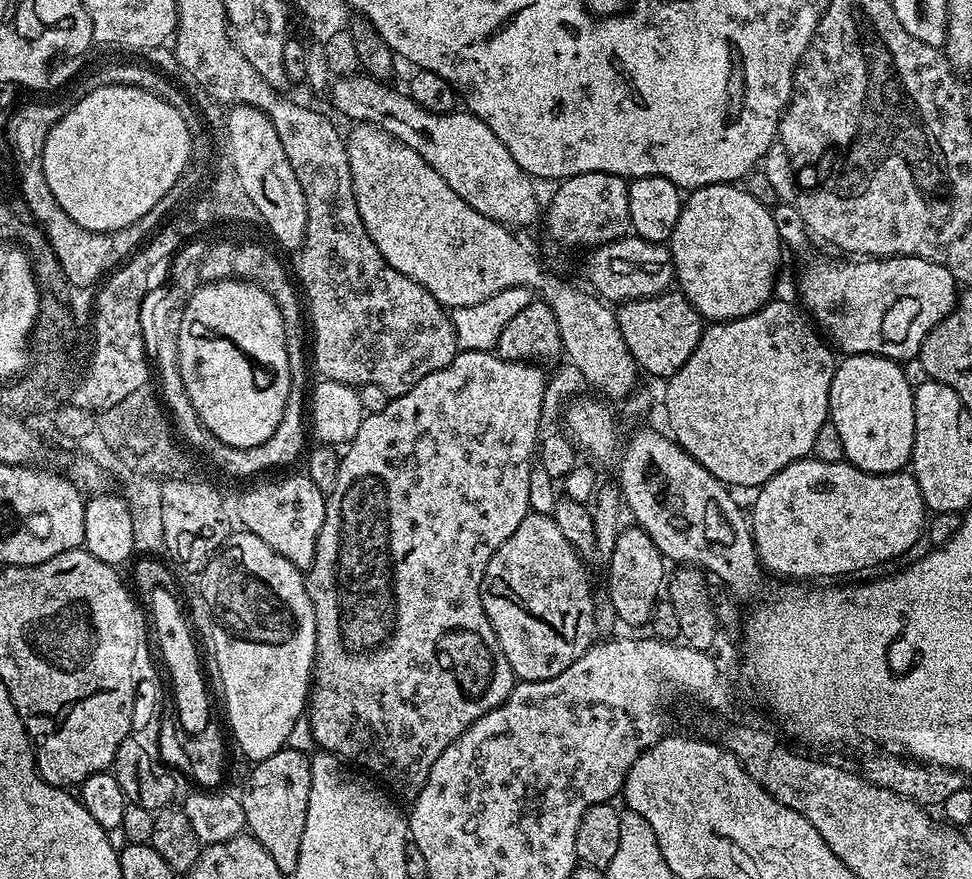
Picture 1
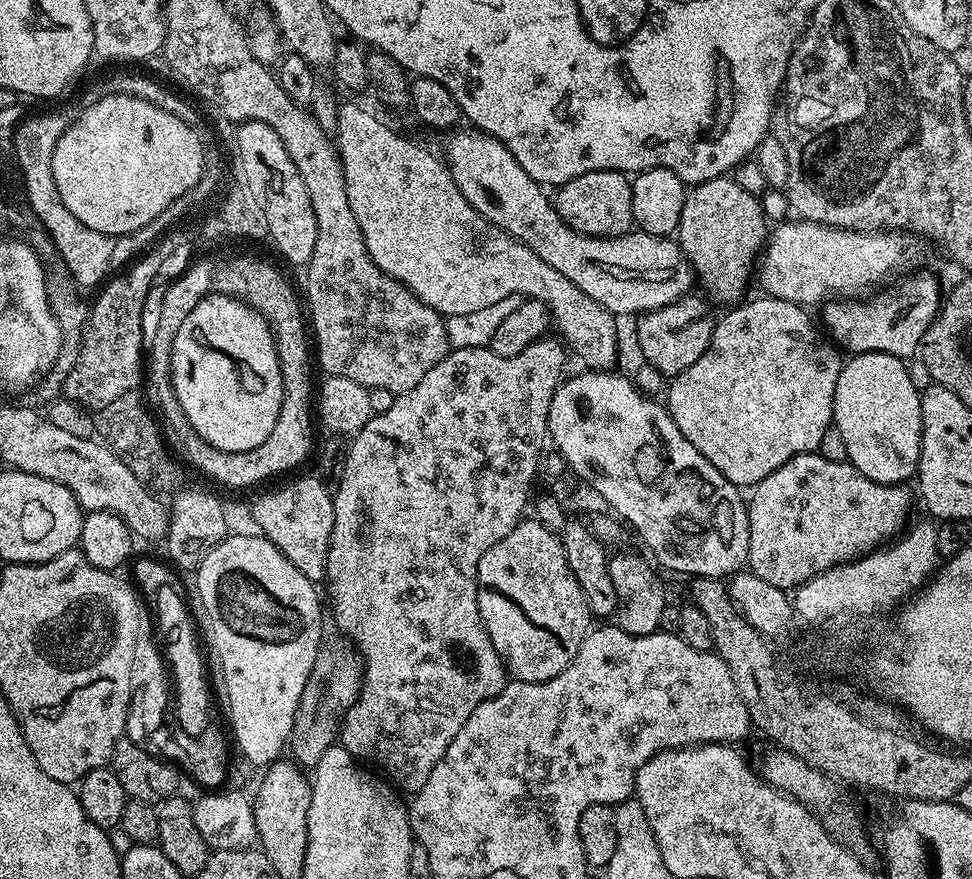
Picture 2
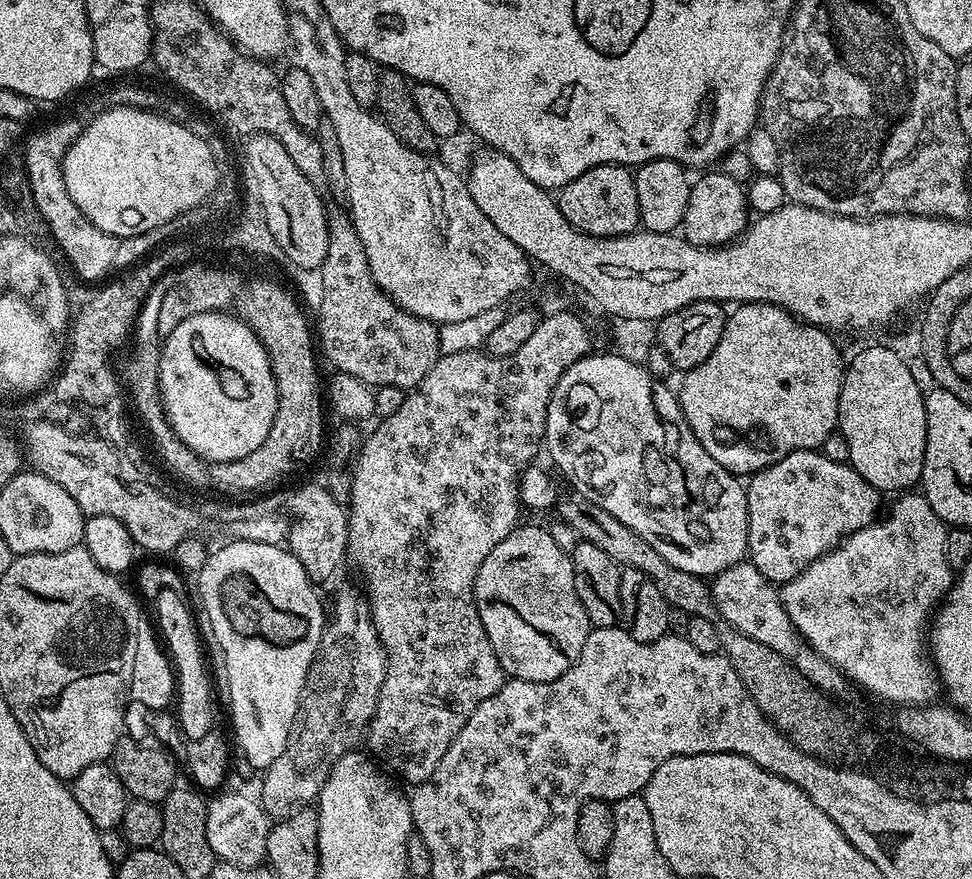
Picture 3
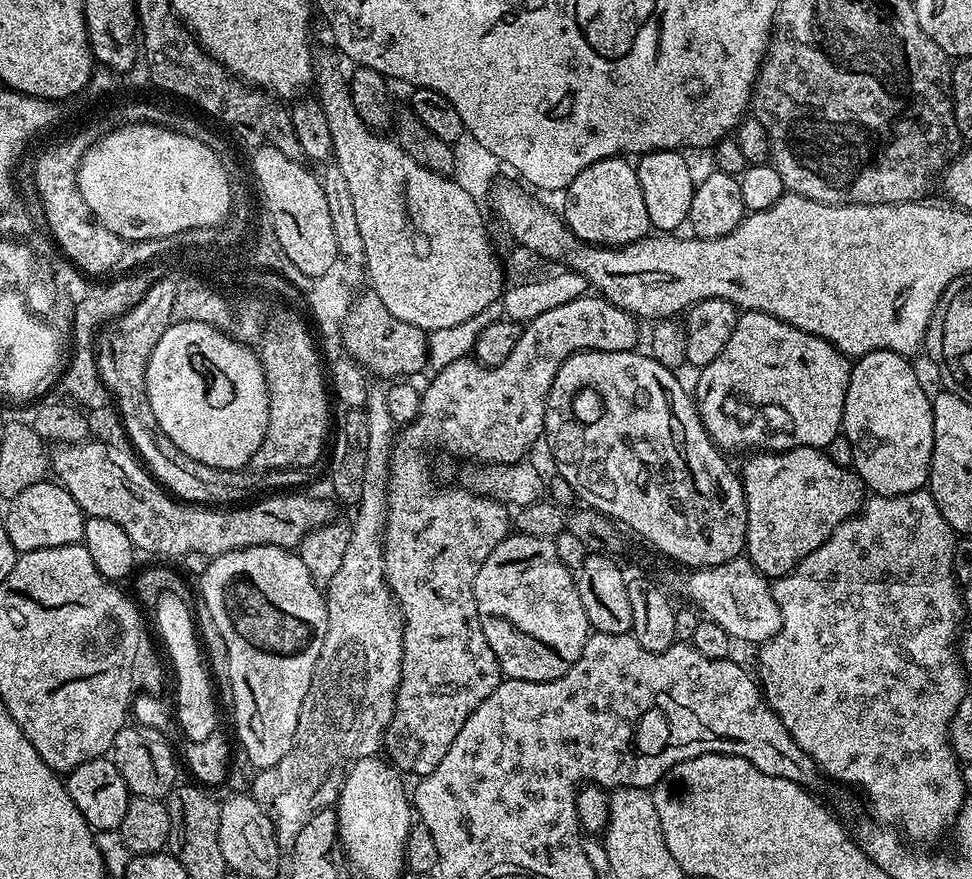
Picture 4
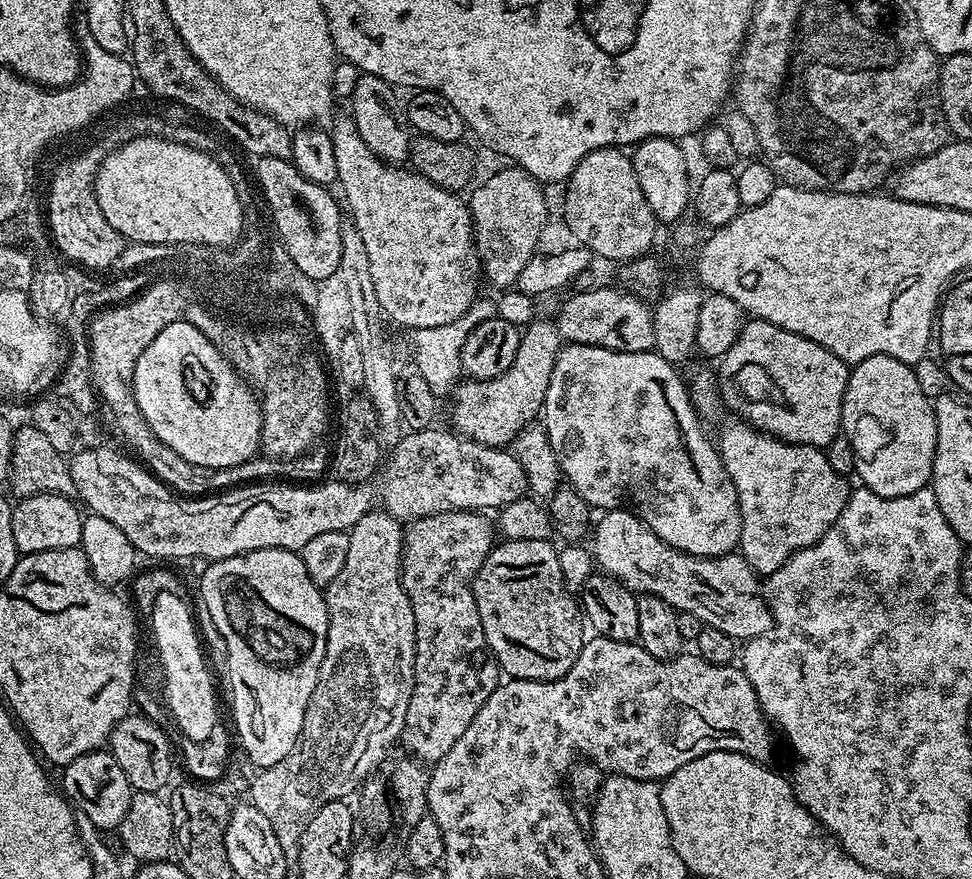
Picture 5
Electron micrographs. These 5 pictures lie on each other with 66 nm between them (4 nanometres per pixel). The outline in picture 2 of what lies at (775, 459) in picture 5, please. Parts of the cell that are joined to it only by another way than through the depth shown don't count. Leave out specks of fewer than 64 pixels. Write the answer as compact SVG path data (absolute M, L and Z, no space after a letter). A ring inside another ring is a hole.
M817 451L807 452L801 456L790 458L790 462L778 466L778 470L774 470L774 474L766 474L766 478L762 478L762 482L758 482L751 489L752 497L747 497L746 505L749 520L747 567L754 574L758 574L758 578L763 578L766 582L770 582L770 586L778 586L785 590L795 590L810 578L814 578L834 566L844 564L848 560L855 560L856 557L863 556L865 552L873 551L889 543L889 541L905 531L906 525L909 523L908 511L912 508L912 496L906 489L907 487L904 484L879 484L874 482L870 478L866 478L866 474L859 472L853 464L827 461Z

